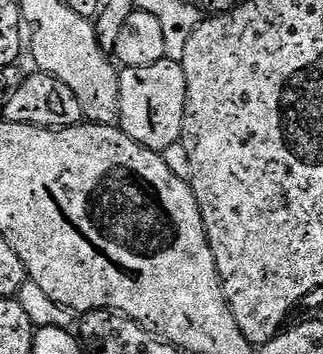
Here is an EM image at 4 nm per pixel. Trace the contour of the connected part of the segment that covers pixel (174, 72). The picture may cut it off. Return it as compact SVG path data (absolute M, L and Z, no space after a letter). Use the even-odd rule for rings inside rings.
M162 59L157 61L157 65L122 68L119 73L119 88L121 105L118 126L122 127L126 135L133 137L137 145L161 153L169 149L169 145L182 140L187 100L182 62Z

